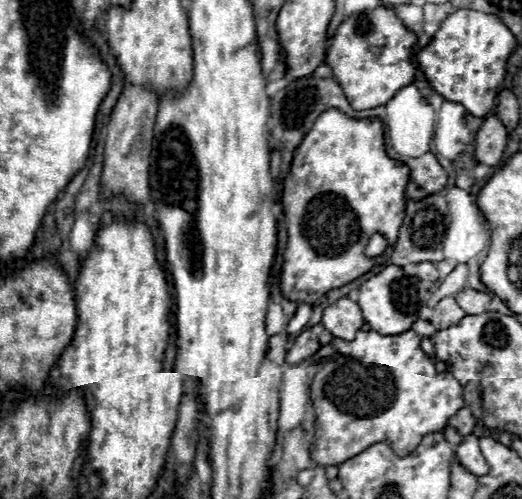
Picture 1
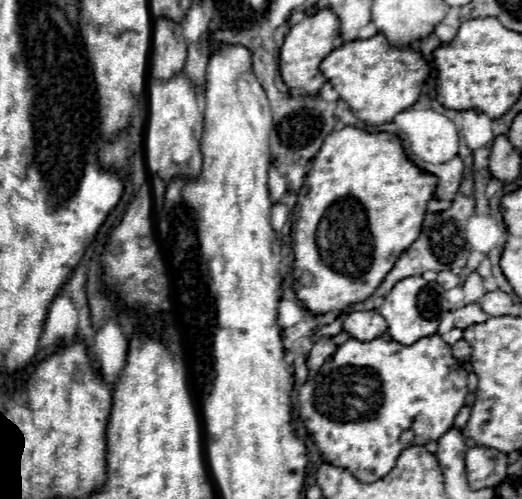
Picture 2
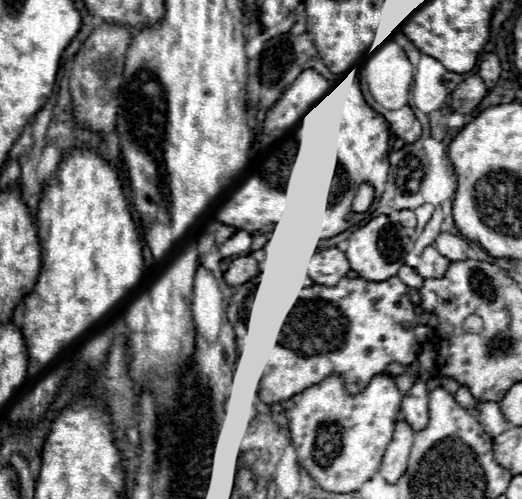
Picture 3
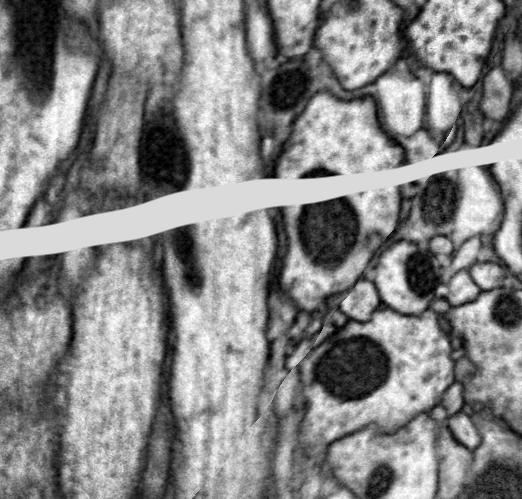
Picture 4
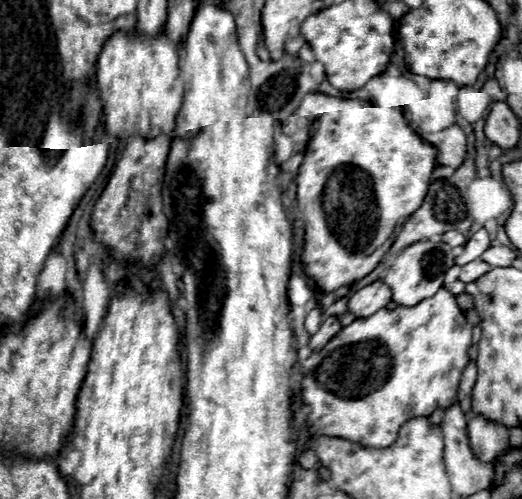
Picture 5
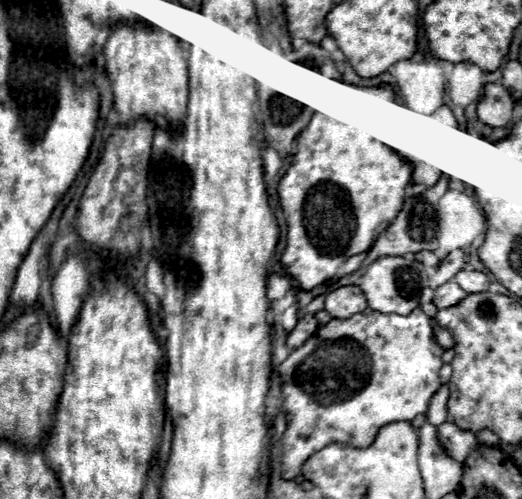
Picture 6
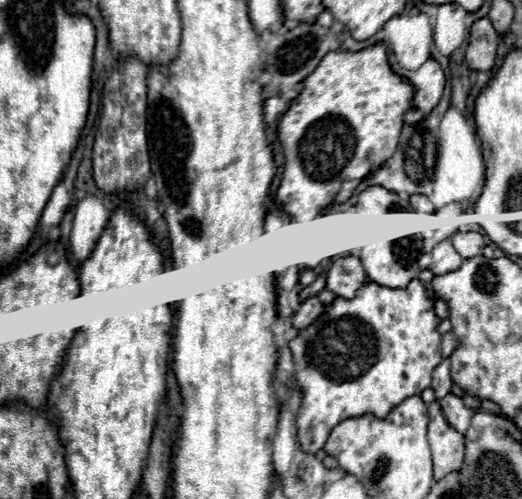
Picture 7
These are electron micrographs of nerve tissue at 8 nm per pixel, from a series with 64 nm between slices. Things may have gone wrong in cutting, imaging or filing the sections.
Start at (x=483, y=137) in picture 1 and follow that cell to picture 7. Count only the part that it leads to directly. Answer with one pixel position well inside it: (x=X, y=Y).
(x=482, y=52)

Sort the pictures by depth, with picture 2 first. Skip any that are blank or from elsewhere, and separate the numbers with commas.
2, 5, 6, 7, 4, 1, 3

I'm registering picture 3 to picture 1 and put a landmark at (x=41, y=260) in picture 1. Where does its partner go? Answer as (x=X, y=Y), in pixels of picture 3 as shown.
(x=2, y=206)

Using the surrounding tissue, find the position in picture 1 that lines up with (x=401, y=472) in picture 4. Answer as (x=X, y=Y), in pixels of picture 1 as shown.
(x=409, y=497)

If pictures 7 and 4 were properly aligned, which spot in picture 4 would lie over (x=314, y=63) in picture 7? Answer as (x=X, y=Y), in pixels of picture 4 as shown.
(x=303, y=104)

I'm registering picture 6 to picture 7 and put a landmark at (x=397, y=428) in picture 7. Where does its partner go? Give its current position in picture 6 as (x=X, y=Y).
(x=385, y=452)

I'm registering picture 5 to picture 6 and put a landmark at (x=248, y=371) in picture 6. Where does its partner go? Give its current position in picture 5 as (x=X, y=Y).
(x=269, y=364)

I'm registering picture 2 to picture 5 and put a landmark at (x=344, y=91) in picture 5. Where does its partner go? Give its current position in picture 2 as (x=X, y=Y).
(x=370, y=125)

